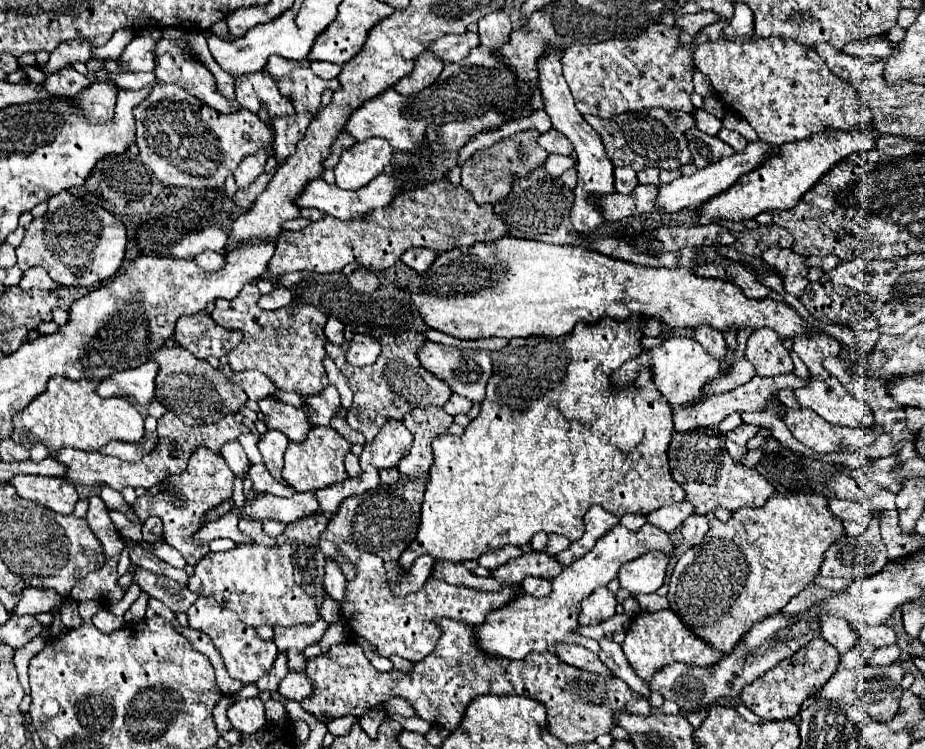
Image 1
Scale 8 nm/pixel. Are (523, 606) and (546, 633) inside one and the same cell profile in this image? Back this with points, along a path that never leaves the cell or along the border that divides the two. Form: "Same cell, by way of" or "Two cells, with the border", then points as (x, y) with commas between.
Same cell, by way of (515, 610), (524, 636)

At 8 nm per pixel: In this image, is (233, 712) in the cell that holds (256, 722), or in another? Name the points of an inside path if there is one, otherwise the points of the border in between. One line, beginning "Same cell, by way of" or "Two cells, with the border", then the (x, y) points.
Same cell, by way of (255, 720), (247, 716)

